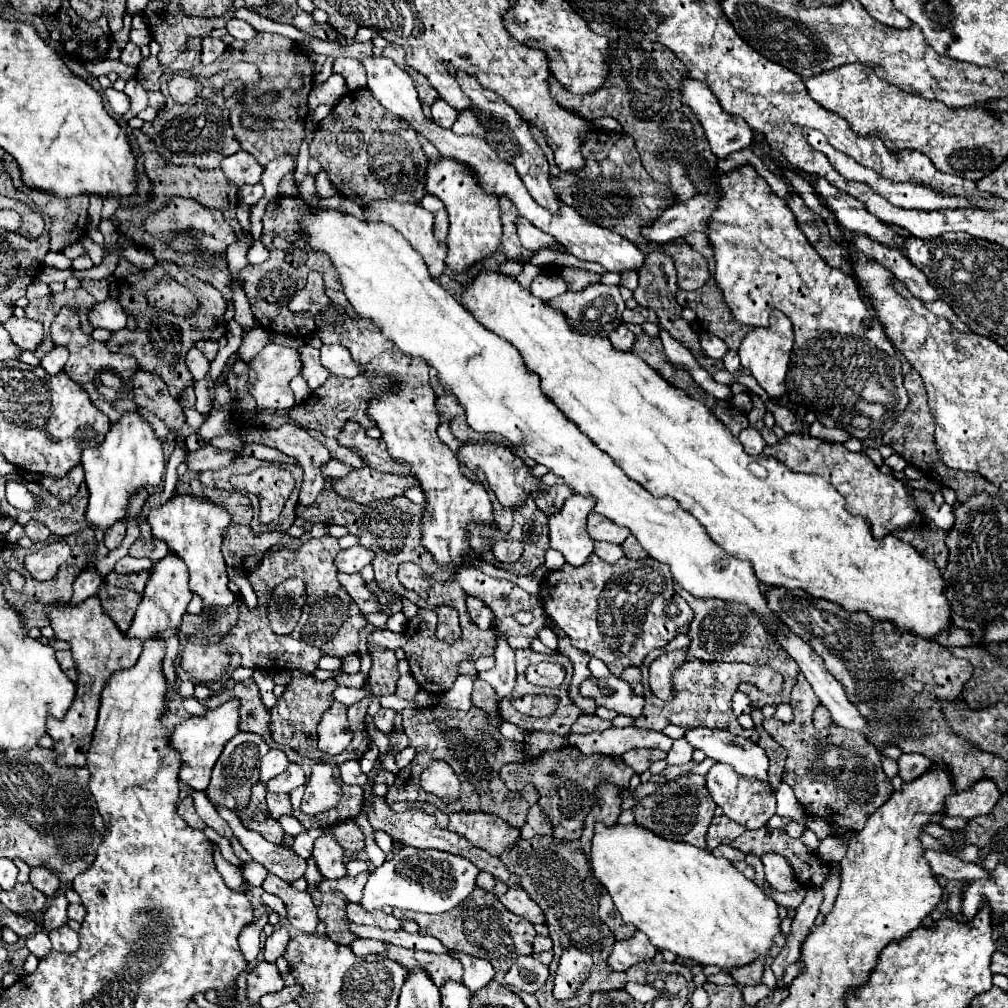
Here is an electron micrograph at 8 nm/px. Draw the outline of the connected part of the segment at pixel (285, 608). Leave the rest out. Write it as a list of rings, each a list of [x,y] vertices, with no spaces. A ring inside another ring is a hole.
[[[289,578],[271,592],[269,624],[277,635],[290,634],[301,618],[305,604],[305,586],[299,578]]]

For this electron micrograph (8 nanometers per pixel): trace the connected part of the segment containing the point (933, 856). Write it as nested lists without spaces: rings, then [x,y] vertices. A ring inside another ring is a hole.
[[[927,850],[927,862],[931,870],[939,876],[945,876],[947,880],[975,880],[975,878],[987,878],[987,872],[973,862],[963,862],[947,852]]]

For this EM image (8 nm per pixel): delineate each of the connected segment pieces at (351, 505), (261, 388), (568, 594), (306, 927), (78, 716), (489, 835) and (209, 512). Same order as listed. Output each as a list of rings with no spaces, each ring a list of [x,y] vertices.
[[[327,482],[321,494],[317,496],[317,500],[311,506],[297,504],[295,514],[297,518],[307,520],[309,524],[317,524],[317,522],[323,522],[327,526],[343,524],[349,528],[351,534],[361,538],[359,540],[361,546],[367,546],[373,552],[381,552],[373,558],[373,570],[377,578],[387,578],[403,562],[419,564],[435,580],[449,580],[455,576],[453,572],[449,572],[449,568],[437,568],[437,564],[433,564],[433,556],[429,556],[421,548],[421,504],[417,506],[405,496],[397,496],[389,500],[375,500],[373,504],[357,504],[355,500],[337,498],[337,494],[329,488],[329,482]]]
[[[267,344],[257,354],[257,360],[249,364],[249,382],[247,382],[249,394],[255,398],[257,406],[263,410],[287,410],[295,404],[289,382],[299,374],[299,370],[301,370],[301,362],[299,362],[299,352],[295,348]]]
[[[593,554],[589,556],[589,564],[583,564],[581,568],[563,564],[563,568],[545,574],[539,598],[547,618],[569,636],[571,644],[589,656],[603,660],[611,674],[617,676],[631,664],[641,666],[643,658],[653,648],[663,648],[677,634],[685,634],[693,620],[693,610],[673,588],[673,576],[669,568],[653,558],[629,560],[623,556],[615,564],[605,564],[597,554]]]
[[[269,874],[267,880],[261,886],[265,892],[275,894],[283,900],[285,910],[287,910],[287,920],[301,932],[313,934],[317,928],[317,910],[311,902],[311,896],[307,892],[295,890],[289,882],[281,880],[275,874]]]
[[[89,596],[87,600],[79,604],[49,604],[47,616],[51,620],[51,628],[55,630],[55,638],[65,640],[71,644],[75,668],[79,672],[77,678],[77,694],[75,700],[65,714],[63,720],[49,718],[47,728],[49,736],[57,740],[53,746],[57,752],[57,764],[61,766],[85,766],[87,752],[89,752],[89,740],[93,740],[93,728],[97,722],[97,710],[99,710],[99,696],[109,680],[109,676],[117,670],[131,668],[137,658],[143,652],[143,642],[137,638],[125,636],[109,616],[105,616],[105,608],[101,608],[99,596]]]
[[[453,812],[449,814],[449,830],[461,834],[477,848],[499,856],[503,850],[509,850],[517,838],[519,830],[511,828],[505,820],[493,814],[481,812]]]
[[[175,494],[159,508],[151,508],[149,524],[153,536],[165,540],[169,550],[177,554],[189,568],[189,588],[203,598],[203,606],[229,606],[235,602],[235,594],[227,588],[229,576],[221,554],[223,536],[231,524],[231,516],[225,508],[193,494]]]

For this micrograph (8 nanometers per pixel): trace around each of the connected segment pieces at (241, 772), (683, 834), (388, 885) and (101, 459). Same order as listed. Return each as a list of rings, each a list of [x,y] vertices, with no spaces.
[[[239,732],[235,734],[227,744],[223,754],[219,756],[215,768],[213,768],[213,776],[211,776],[211,784],[207,786],[205,794],[213,804],[221,804],[227,806],[229,810],[233,810],[237,814],[239,808],[243,808],[251,796],[251,786],[259,782],[259,760],[269,752],[267,742],[257,736],[257,734],[249,734],[249,732]]]
[[[685,774],[657,790],[655,794],[645,796],[639,804],[633,806],[635,812],[635,824],[639,824],[645,830],[651,830],[653,834],[675,840],[675,842],[687,842],[697,848],[707,848],[705,834],[713,818],[715,802],[711,802],[711,796],[705,788],[705,778],[697,774]]]
[[[405,846],[399,854],[393,856],[393,860],[385,862],[383,866],[371,872],[359,904],[367,912],[381,910],[383,906],[391,906],[391,908],[407,908],[427,914],[443,914],[455,908],[461,900],[465,900],[469,892],[473,892],[477,874],[479,874],[477,866],[465,860],[463,856]]]
[[[133,410],[131,414],[123,412],[119,420],[111,424],[101,444],[83,450],[81,464],[85,468],[85,484],[89,488],[87,520],[101,530],[107,530],[117,520],[125,518],[127,500],[135,494],[135,490],[143,486],[157,486],[165,472],[161,442],[155,436],[151,422],[147,422],[139,410]]]

